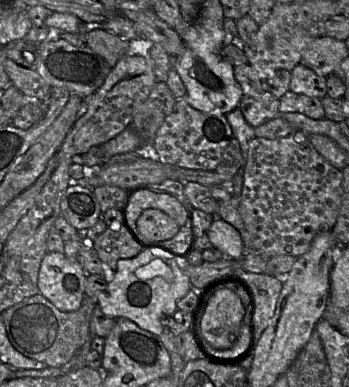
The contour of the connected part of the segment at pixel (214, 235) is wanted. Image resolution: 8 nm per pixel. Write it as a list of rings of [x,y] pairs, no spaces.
[[[215,217],[207,232],[208,238],[213,248],[218,249],[225,258],[238,262],[245,254],[245,246],[239,232],[229,223]]]

